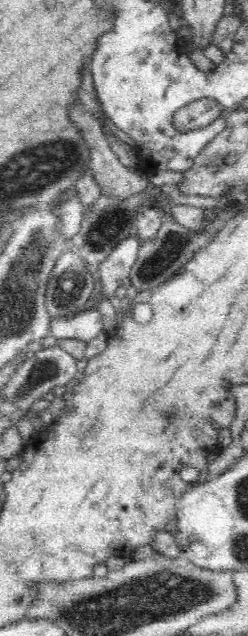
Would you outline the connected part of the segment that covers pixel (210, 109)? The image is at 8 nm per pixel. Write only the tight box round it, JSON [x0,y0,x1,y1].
[173,98,224,133]

